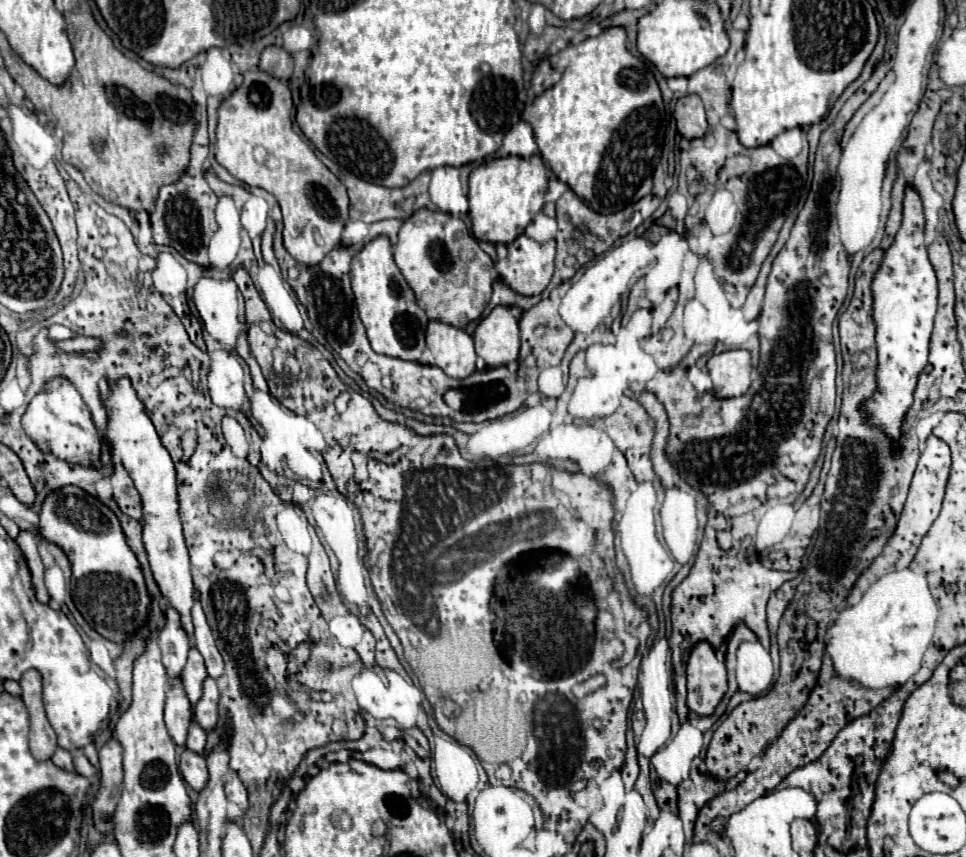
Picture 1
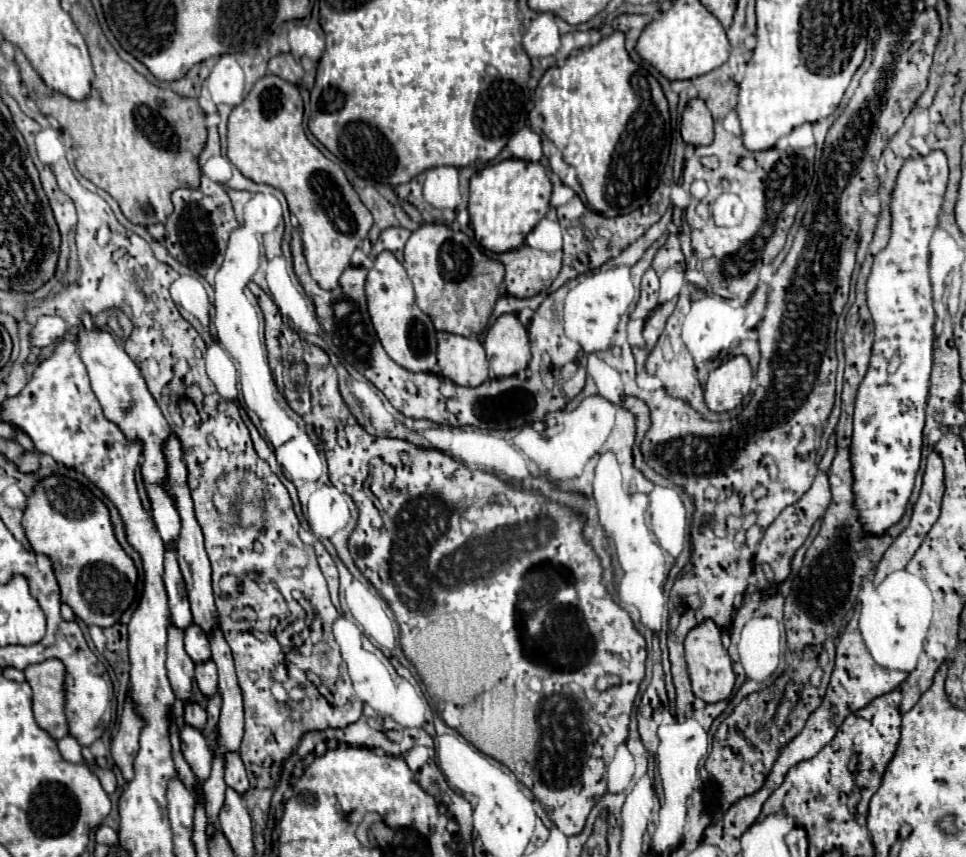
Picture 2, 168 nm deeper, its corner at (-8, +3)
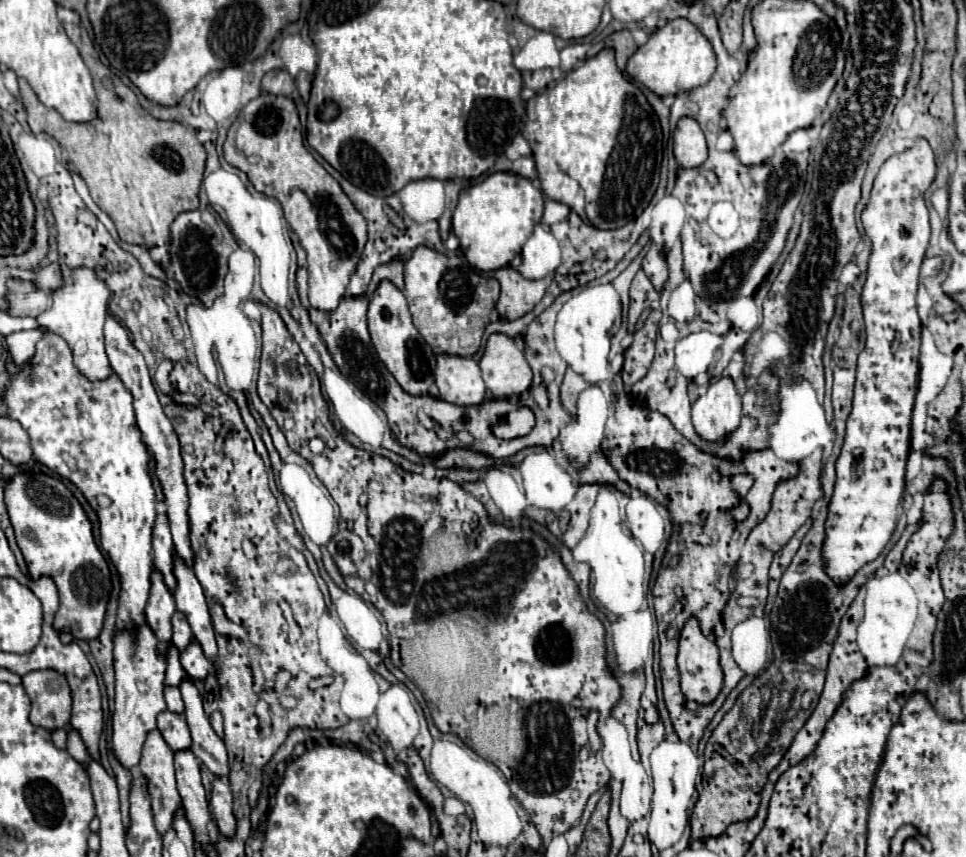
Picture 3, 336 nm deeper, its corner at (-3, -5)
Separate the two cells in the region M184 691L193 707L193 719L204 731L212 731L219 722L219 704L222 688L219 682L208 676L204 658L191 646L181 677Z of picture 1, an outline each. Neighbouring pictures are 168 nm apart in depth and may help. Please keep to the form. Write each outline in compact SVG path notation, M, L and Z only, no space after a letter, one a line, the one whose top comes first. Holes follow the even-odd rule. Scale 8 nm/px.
M191 646L186 665L181 677L184 691L190 700L191 705L196 704L202 696L202 683L208 677L204 658L197 648Z
M211 676L202 683L202 696L193 704L193 719L200 724L204 731L212 731L219 722L219 704L222 688L218 689L219 682Z

